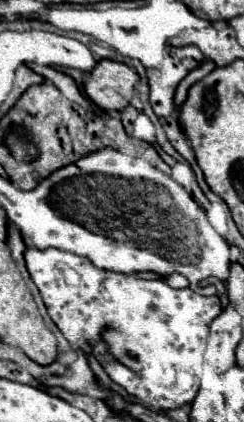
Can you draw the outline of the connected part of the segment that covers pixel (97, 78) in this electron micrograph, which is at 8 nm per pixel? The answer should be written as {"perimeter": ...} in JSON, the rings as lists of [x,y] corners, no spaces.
{"perimeter":[[[99,60],[85,82],[85,95],[101,110],[123,110],[135,92],[139,74],[123,62]]]}

